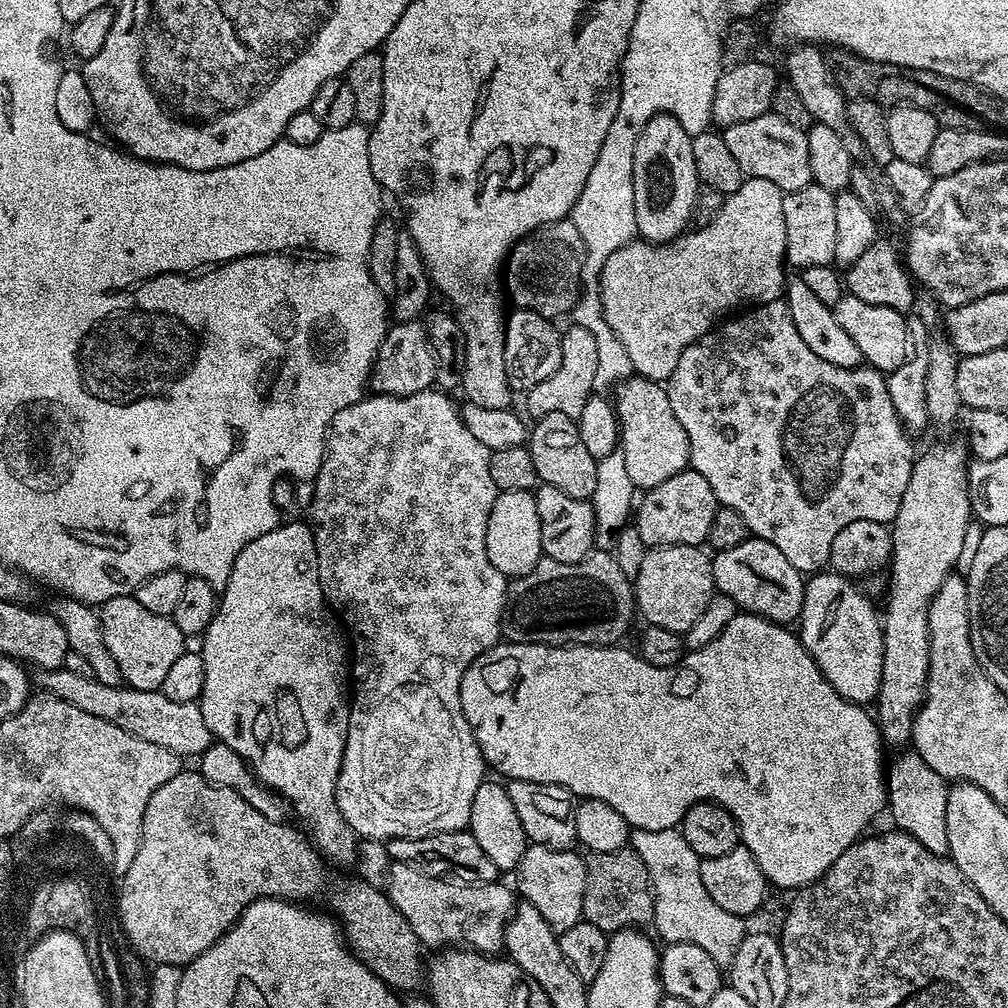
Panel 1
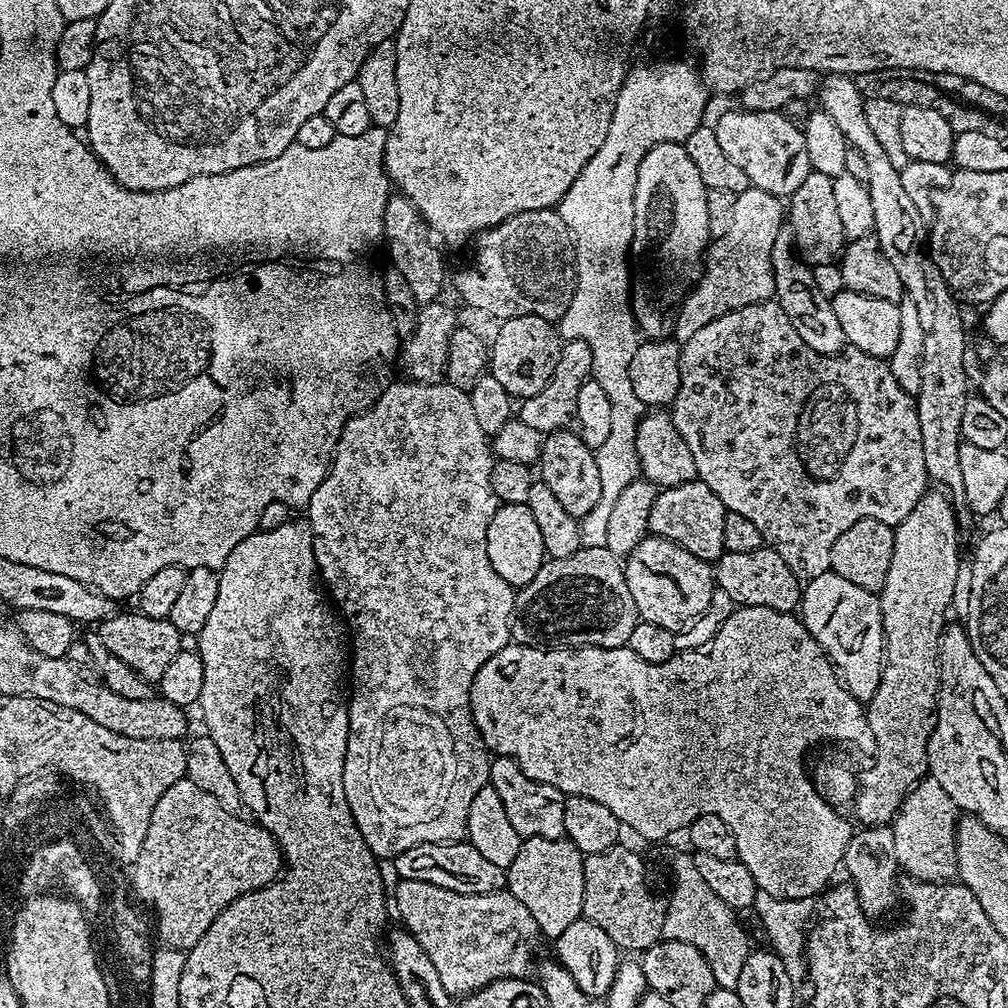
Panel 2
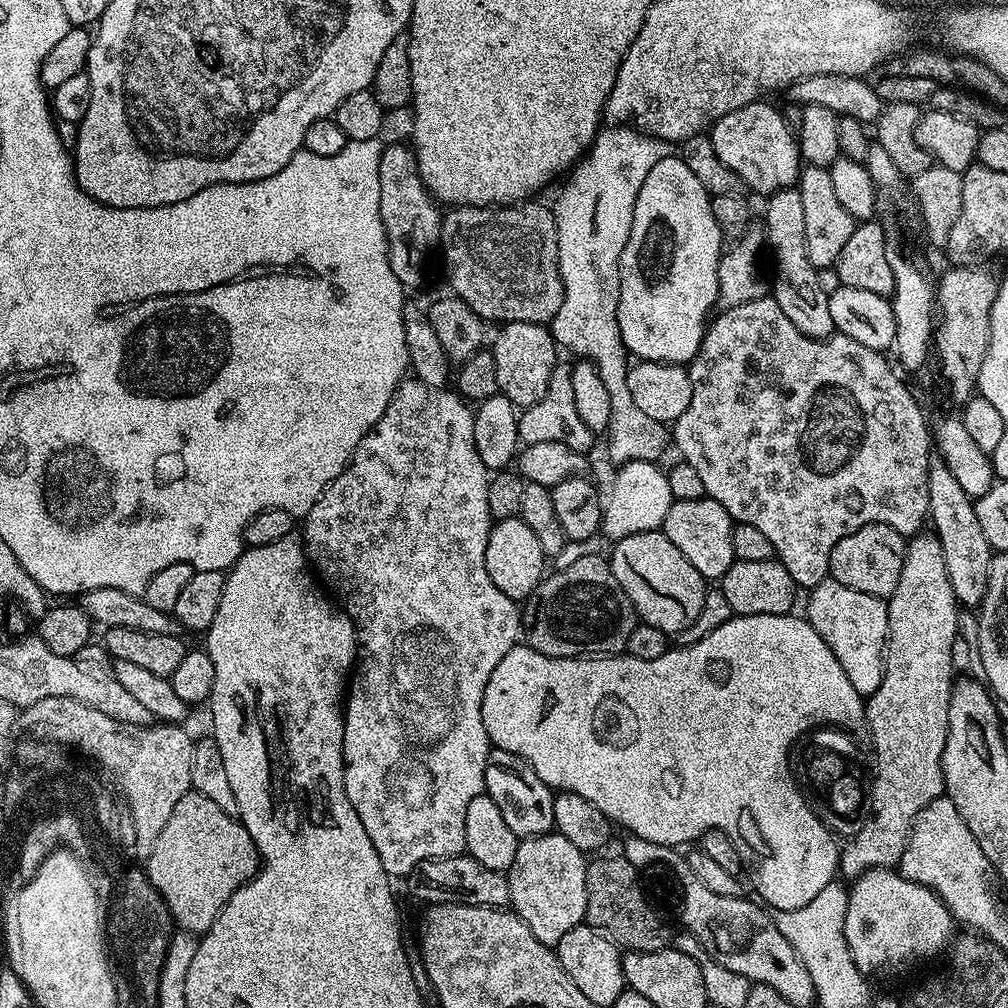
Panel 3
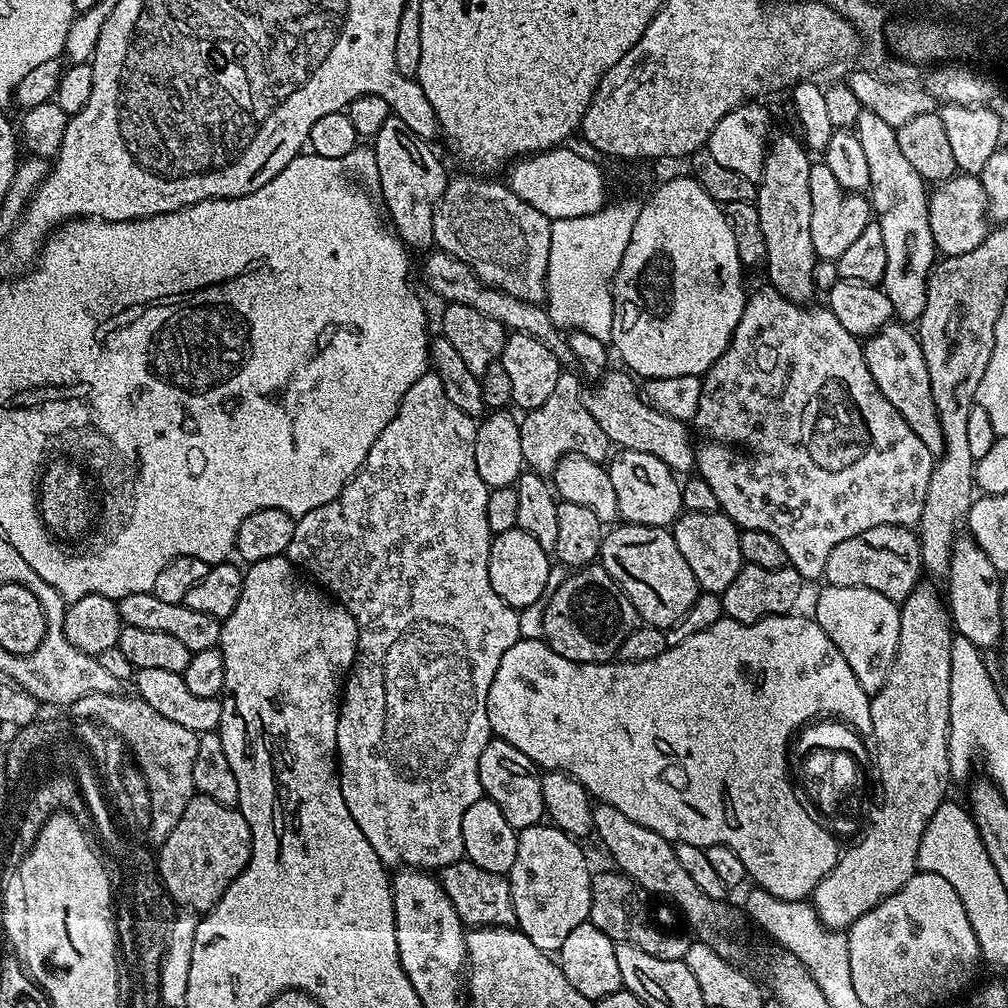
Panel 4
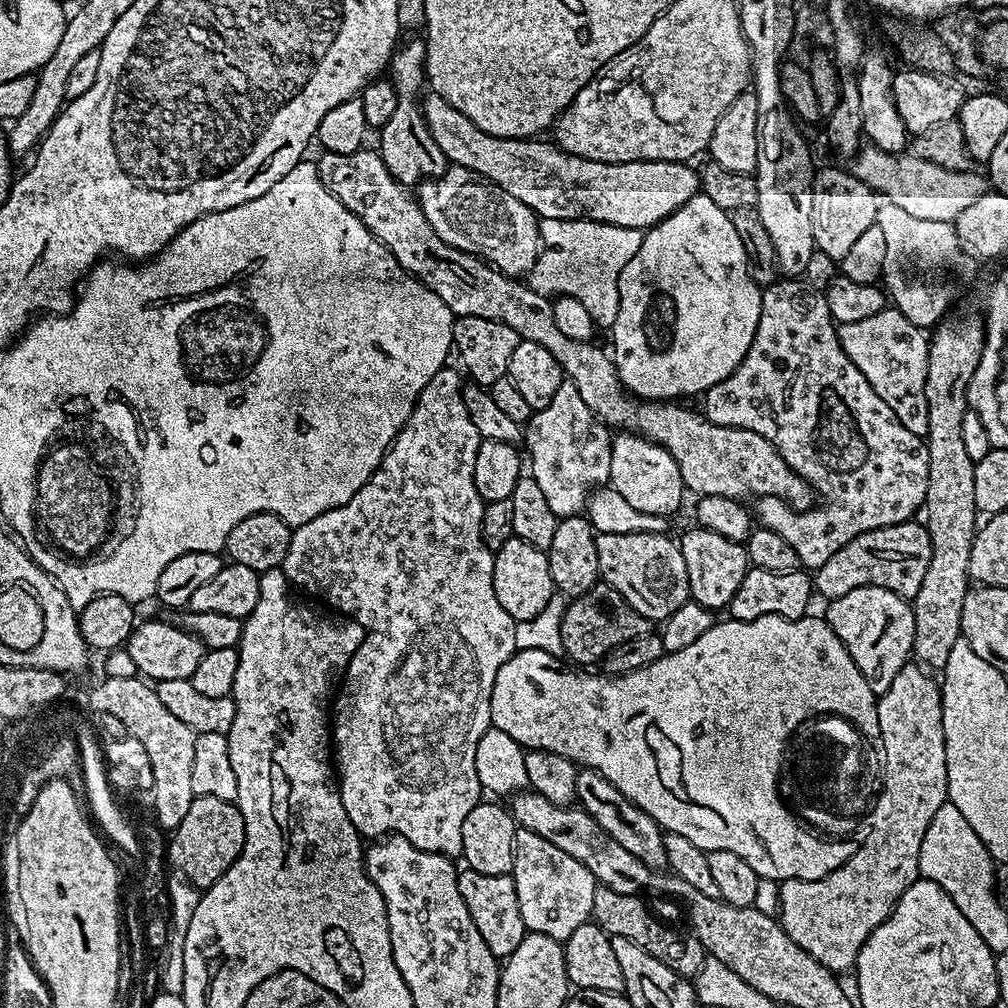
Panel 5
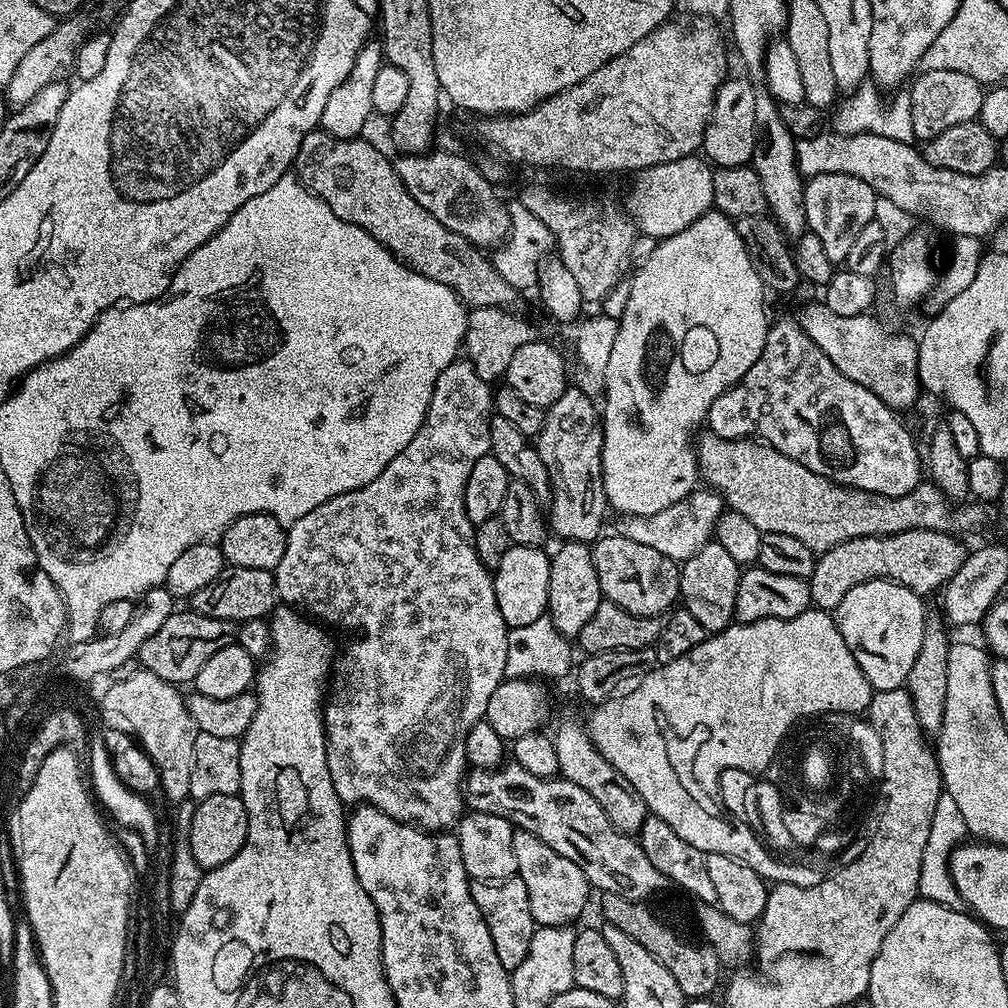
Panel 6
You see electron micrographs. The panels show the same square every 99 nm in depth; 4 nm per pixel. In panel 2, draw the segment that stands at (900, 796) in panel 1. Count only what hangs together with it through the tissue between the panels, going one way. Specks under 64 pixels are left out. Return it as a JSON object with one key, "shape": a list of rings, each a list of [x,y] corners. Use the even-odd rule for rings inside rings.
{"shape":[[[925,777],[907,793],[891,825],[890,851],[915,881],[926,884],[948,882],[957,875],[956,822],[958,809],[936,779]]]}

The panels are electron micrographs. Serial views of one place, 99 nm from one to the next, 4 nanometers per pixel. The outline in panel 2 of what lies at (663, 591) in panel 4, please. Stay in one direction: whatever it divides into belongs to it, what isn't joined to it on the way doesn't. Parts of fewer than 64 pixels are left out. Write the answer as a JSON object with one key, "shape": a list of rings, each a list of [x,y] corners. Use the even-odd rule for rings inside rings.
{"shape":[[[647,535],[634,546],[634,550],[623,561],[626,574],[626,586],[630,586],[630,595],[634,598],[636,615],[640,620],[654,622],[654,626],[662,626],[671,632],[685,632],[702,614],[706,614],[706,606],[710,606],[710,594],[714,587],[714,568],[709,561],[690,554],[682,546],[670,542],[661,536]]]}

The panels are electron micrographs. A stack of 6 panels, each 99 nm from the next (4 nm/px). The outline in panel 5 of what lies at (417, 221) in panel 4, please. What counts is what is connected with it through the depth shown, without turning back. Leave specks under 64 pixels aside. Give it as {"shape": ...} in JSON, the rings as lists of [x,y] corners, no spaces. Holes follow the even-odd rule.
{"shape":[[[423,39],[397,43],[390,65],[390,79],[398,93],[394,115],[390,117],[390,122],[386,122],[386,126],[378,130],[378,151],[382,162],[386,162],[386,170],[390,170],[393,178],[405,186],[416,186],[422,180],[443,176],[444,171],[450,167],[446,154],[442,154],[438,142],[434,142],[434,134],[430,134],[426,126],[421,100],[426,88],[425,62],[426,43]]]}

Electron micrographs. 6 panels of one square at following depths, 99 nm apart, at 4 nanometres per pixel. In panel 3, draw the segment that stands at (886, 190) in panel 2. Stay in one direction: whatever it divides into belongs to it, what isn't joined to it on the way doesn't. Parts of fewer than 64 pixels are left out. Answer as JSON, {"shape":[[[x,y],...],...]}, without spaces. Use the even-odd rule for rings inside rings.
{"shape":[[[939,458],[928,461],[928,514],[931,531],[940,539],[942,558],[946,558],[946,574],[950,574],[950,586],[956,595],[957,605],[964,607],[965,604],[972,610],[979,609],[986,594],[994,550],[986,534],[982,534],[973,497],[968,496],[962,486],[958,486],[946,462]]]}

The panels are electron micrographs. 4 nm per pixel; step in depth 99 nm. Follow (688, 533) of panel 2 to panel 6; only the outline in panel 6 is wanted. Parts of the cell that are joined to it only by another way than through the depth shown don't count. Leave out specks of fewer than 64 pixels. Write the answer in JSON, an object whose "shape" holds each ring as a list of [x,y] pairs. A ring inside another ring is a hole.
{"shape":[[[715,542],[704,544],[702,550],[680,564],[682,607],[690,610],[698,622],[702,622],[705,633],[721,632],[733,623],[741,571],[741,565],[736,564],[728,551]]]}

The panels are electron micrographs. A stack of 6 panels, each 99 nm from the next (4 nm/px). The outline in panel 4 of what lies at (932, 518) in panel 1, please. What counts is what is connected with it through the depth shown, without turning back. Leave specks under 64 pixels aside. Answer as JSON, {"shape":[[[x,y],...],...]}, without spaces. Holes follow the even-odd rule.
{"shape":[[[921,582],[899,605],[900,629],[898,630],[898,650],[886,678],[886,686],[871,697],[870,718],[872,719],[871,739],[876,740],[876,768],[880,771],[880,805],[871,812],[876,816],[874,825],[863,829],[860,841],[853,848],[845,847],[840,853],[840,861],[818,882],[812,892],[810,903],[820,916],[820,921],[833,930],[847,930],[862,914],[874,910],[890,894],[894,894],[918,869],[918,846],[922,834],[934,818],[935,811],[949,795],[950,758],[948,757],[948,727],[950,727],[950,652],[954,637],[952,618],[948,615],[945,597],[936,593],[936,588]]]}

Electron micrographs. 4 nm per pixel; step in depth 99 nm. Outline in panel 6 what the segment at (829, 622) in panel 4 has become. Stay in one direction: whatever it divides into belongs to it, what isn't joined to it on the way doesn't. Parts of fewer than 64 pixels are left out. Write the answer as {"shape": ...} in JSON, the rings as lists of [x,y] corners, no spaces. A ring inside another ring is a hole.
{"shape":[[[892,580],[862,582],[838,602],[834,610],[838,634],[842,634],[842,642],[850,646],[854,662],[858,662],[862,674],[876,692],[907,685],[910,666],[914,666],[914,658],[918,658],[918,649],[922,647],[926,623],[924,604],[914,590]]]}

